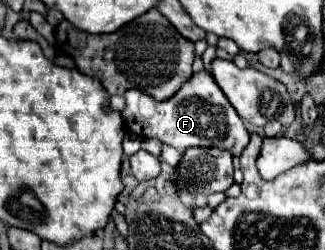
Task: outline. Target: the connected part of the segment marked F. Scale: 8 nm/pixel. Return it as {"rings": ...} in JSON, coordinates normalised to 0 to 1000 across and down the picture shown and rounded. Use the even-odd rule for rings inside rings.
{"rings":[[[631,280],[594,296],[520,400],[483,408],[415,352],[385,368],[385,400],[391,432],[372,456],[391,512],[415,544],[483,552],[551,608],[582,584],[668,584],[705,600],[717,624],[735,624],[742,592],[754,592],[754,568],[766,568],[766,520],[754,512],[748,480]]]}

